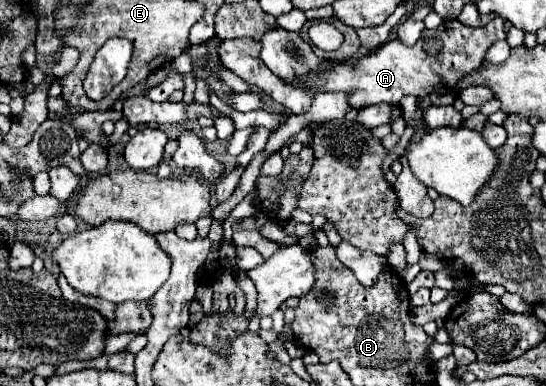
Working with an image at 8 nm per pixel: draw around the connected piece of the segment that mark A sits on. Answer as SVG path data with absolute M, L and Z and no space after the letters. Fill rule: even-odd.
M495 17L483 27L467 27L457 19L445 19L437 29L425 29L413 47L393 39L387 41L379 51L357 59L353 65L327 61L327 75L311 79L311 83L307 83L307 91L345 91L349 93L349 105L353 109L379 103L397 105L405 95L423 97L439 89L453 91L463 75L467 77L481 67L485 51L495 41L507 39L503 23L503 17Z

